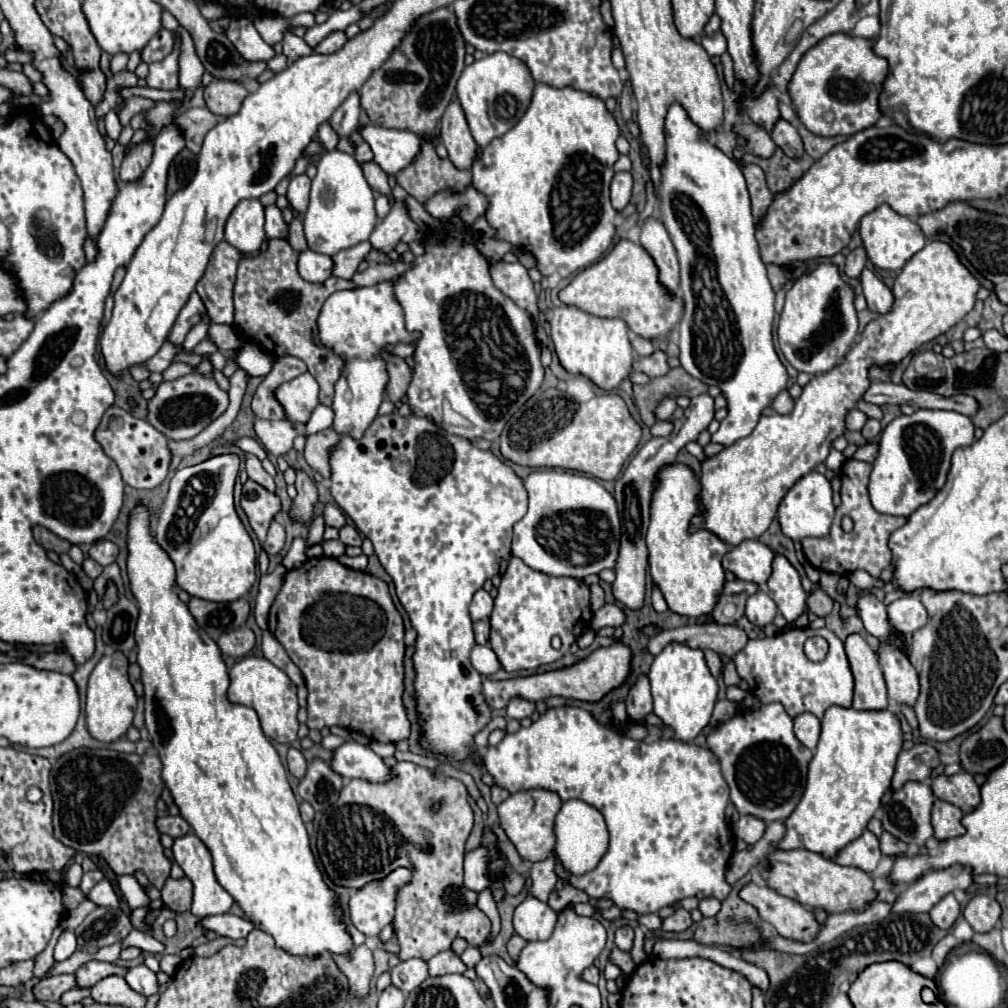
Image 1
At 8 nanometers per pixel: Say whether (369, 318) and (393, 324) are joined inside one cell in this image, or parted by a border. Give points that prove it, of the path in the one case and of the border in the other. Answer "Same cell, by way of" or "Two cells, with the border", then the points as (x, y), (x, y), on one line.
Same cell, by way of (381, 324)

